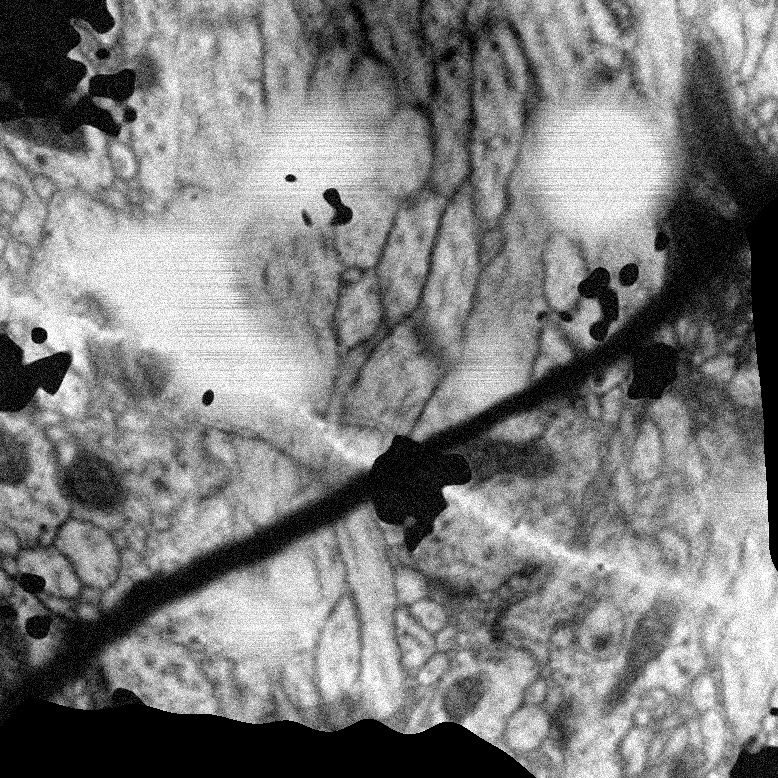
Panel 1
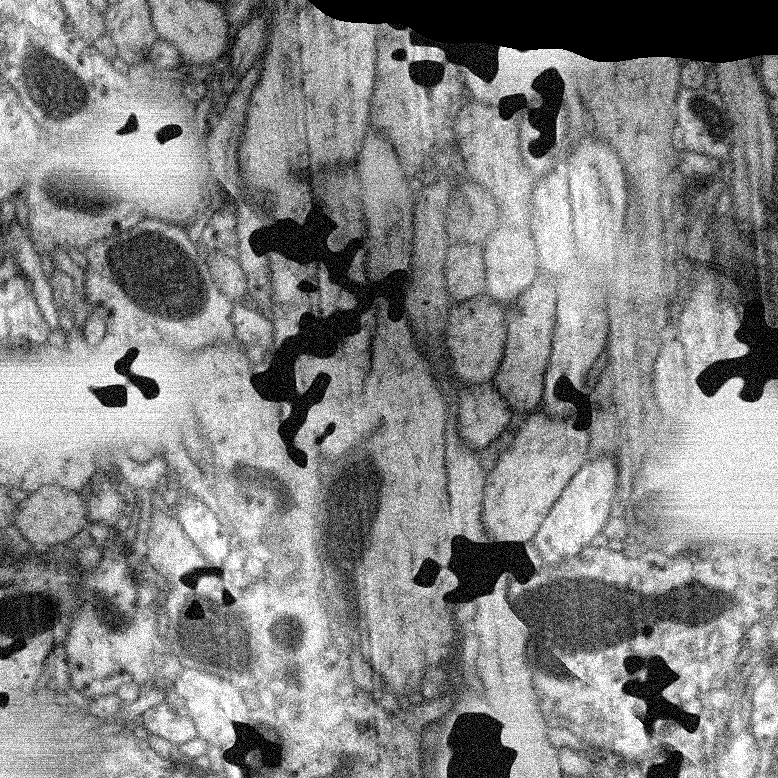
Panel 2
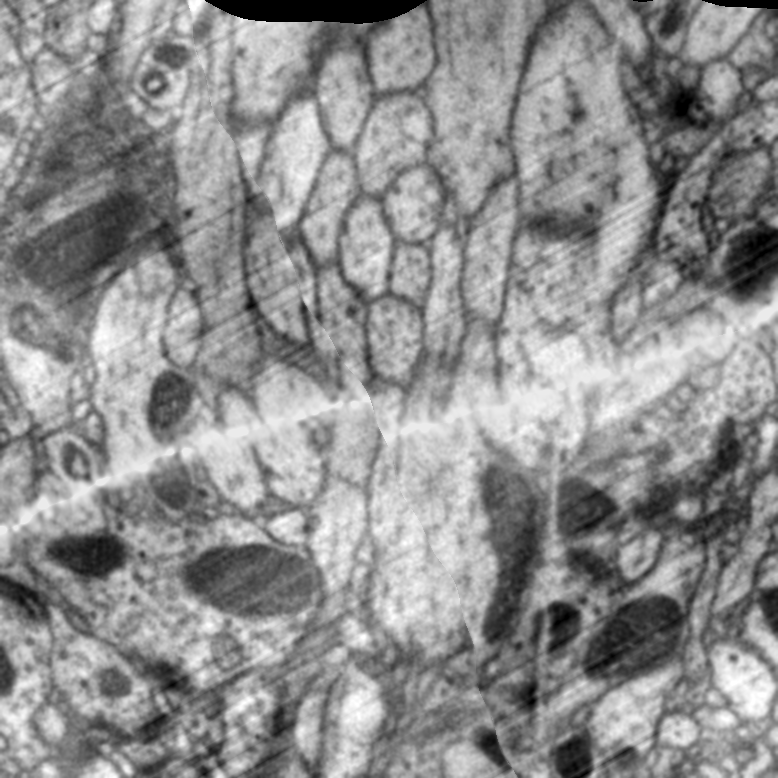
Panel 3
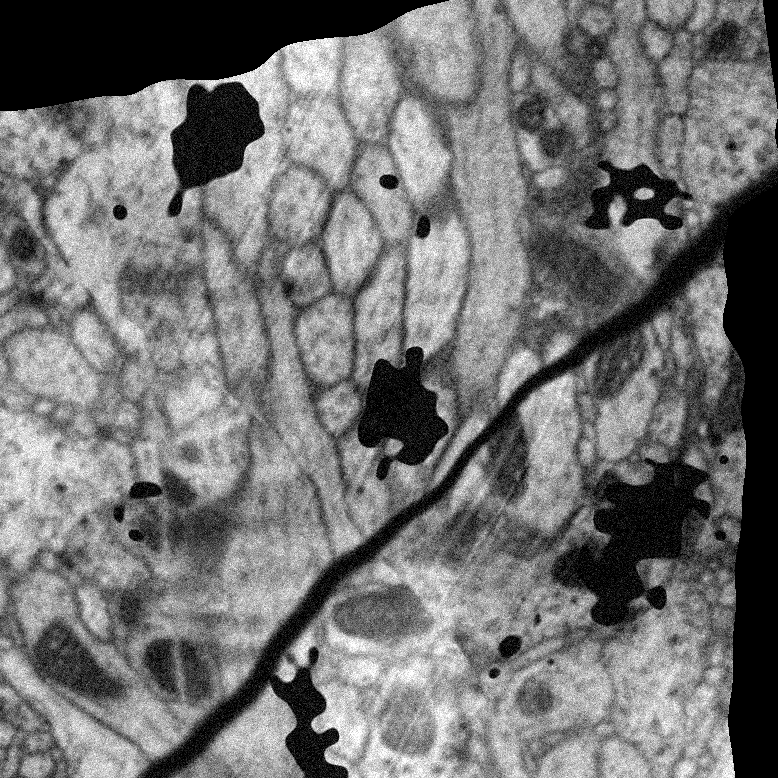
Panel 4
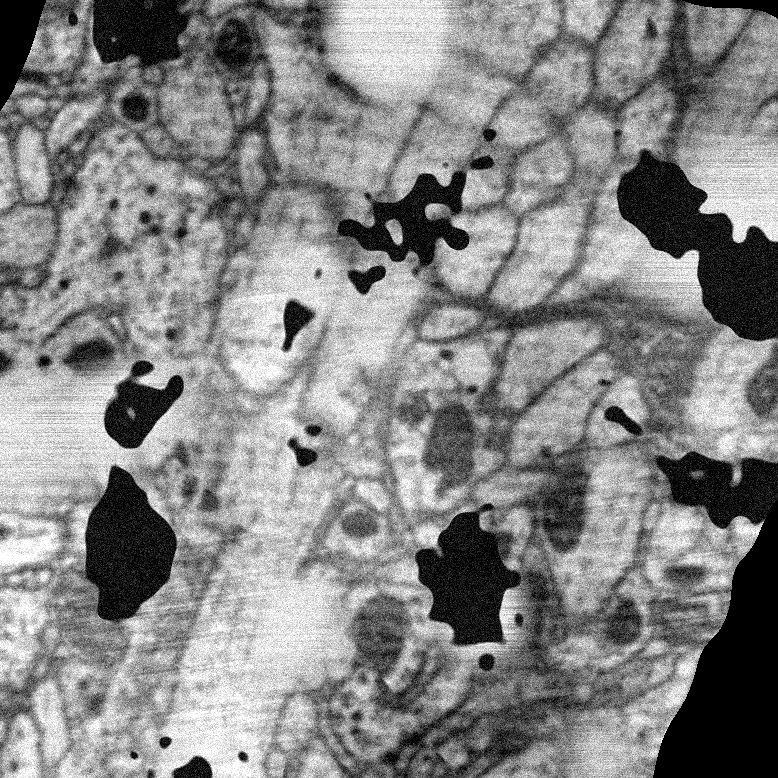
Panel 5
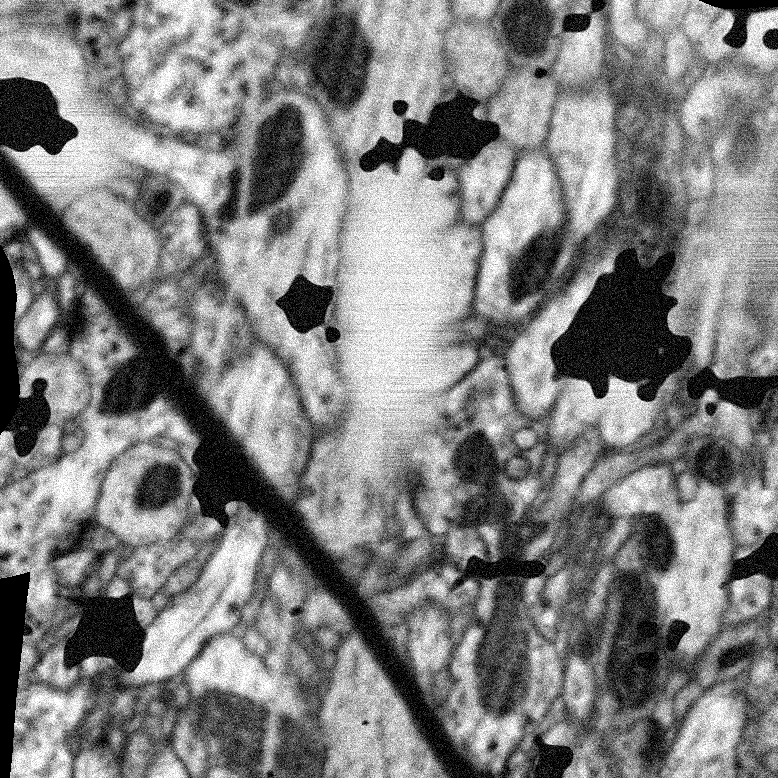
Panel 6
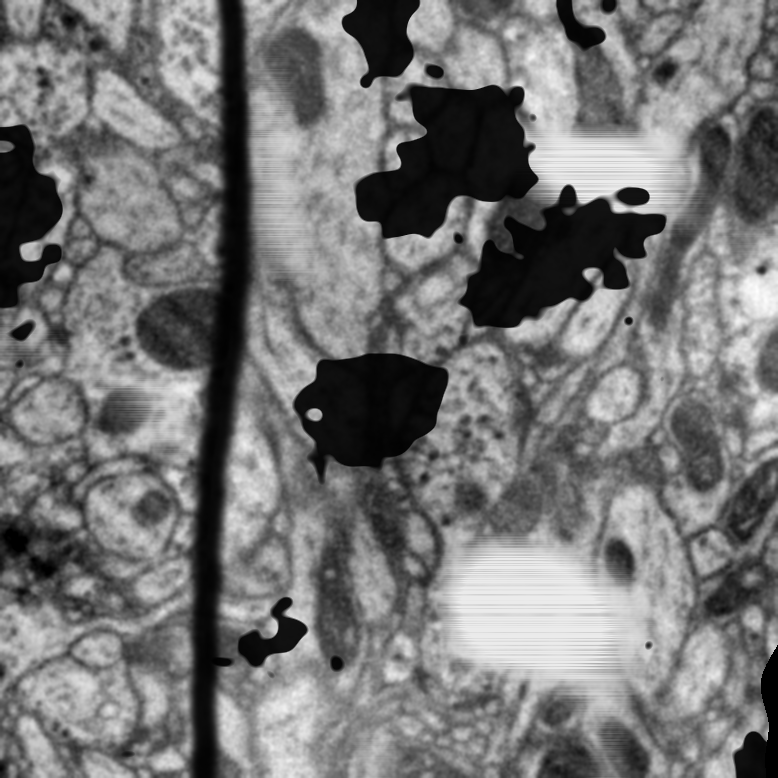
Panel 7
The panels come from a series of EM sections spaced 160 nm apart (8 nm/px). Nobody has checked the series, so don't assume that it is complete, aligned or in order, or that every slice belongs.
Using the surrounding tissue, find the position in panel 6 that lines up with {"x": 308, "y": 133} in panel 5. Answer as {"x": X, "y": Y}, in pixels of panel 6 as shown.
{"x": 243, "y": 241}

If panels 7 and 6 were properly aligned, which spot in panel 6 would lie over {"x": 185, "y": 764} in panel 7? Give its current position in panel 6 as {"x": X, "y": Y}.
{"x": 211, "y": 742}

